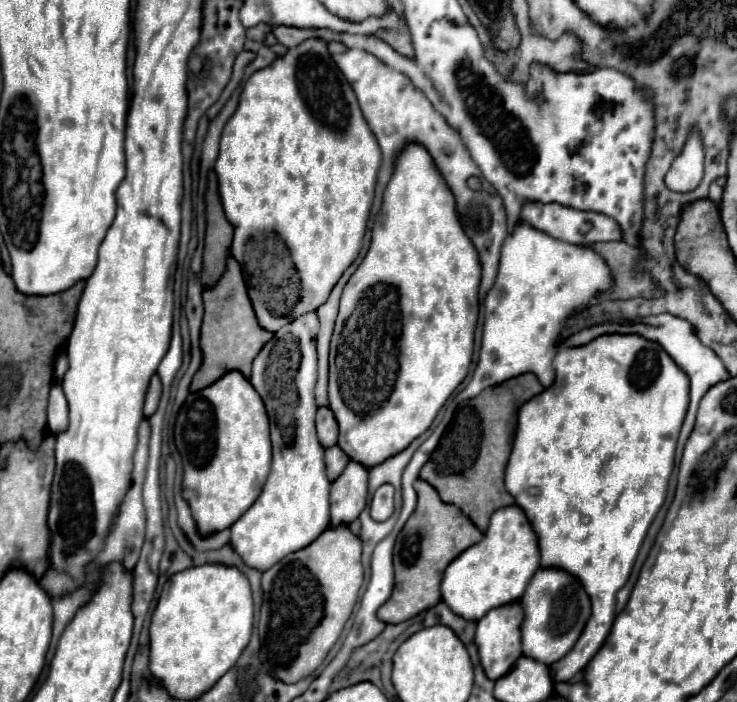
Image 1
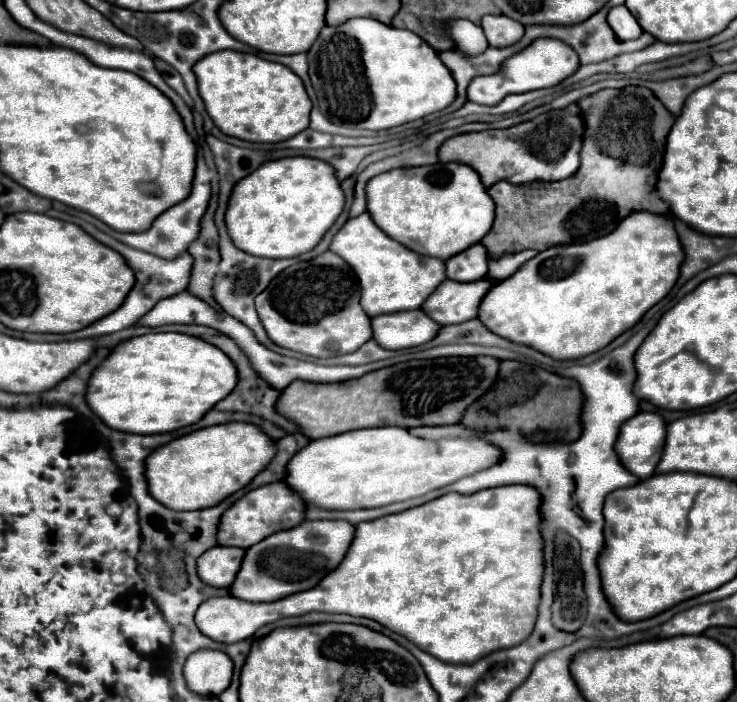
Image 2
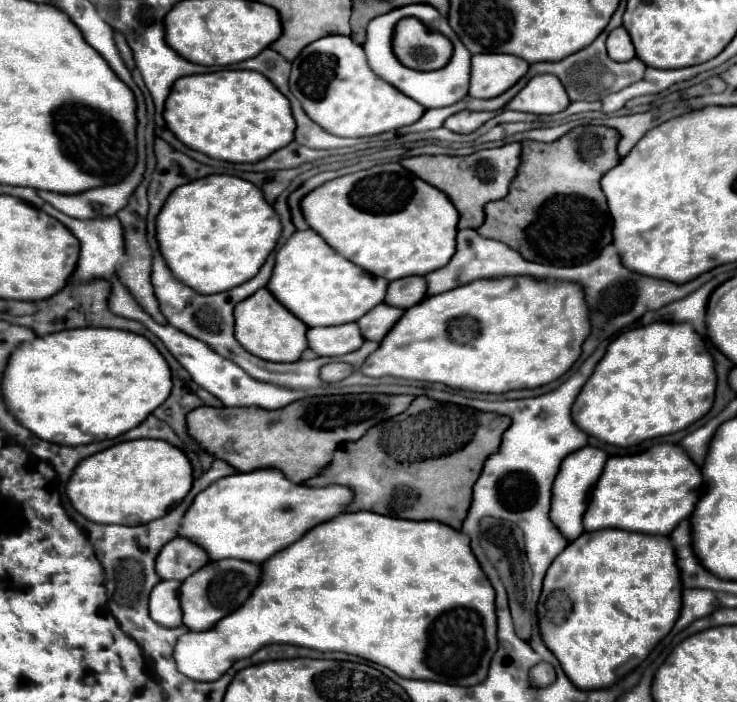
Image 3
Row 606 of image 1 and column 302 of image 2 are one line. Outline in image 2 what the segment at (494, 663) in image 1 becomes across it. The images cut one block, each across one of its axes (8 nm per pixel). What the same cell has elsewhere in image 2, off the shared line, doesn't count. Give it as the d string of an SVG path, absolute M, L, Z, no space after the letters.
M274 482L268 486L260 486L244 494L238 502L234 502L224 512L220 520L220 528L218 528L218 544L250 548L274 532L290 530L298 526L300 522L304 522L304 518L306 518L306 504L300 498L300 494L294 492L286 482Z

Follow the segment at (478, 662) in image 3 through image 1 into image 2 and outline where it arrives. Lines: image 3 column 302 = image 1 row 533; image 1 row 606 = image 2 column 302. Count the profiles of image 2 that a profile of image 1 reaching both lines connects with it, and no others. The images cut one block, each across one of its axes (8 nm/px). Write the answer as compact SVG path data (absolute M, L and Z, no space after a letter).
M514 484L514 486L500 486L500 488L488 488L470 496L462 496L456 492L450 492L446 496L440 496L436 500L430 500L422 506L398 512L398 514L388 514L370 522L360 522L356 526L356 536L352 540L352 546L344 558L344 562L326 578L322 578L312 590L300 592L300 594L290 594L288 598L280 598L278 602L248 602L242 598L234 598L234 596L218 596L218 598L208 598L206 602L202 602L196 610L196 626L202 630L202 634L206 634L208 638L216 640L216 642L240 642L244 638L254 636L254 632L258 628L262 628L264 624L276 622L280 618L290 618L290 616L302 616L308 612L336 612L336 614L352 614L352 616L364 616L364 618L372 618L376 622L380 622L382 626L406 636L408 640L412 640L418 648L422 648L424 652L450 662L450 664L472 664L480 658L484 658L486 654L490 654L492 650L500 650L500 648L510 648L520 644L522 640L526 640L536 624L536 616L538 616L538 604L540 604L540 586L542 586L542 574L544 574L544 546L542 546L542 534L540 534L540 526L542 526L542 518L540 518L540 492L534 486L524 486L524 484Z

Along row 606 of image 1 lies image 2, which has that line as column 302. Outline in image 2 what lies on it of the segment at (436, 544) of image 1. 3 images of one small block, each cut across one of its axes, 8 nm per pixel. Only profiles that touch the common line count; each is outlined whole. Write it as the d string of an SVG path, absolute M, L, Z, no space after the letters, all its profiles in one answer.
M472 356L472 358L434 358L434 360L410 360L376 372L368 372L362 378L350 382L314 384L292 382L278 400L278 412L294 420L306 436L312 440L328 438L350 430L376 428L376 426L434 426L456 424L464 416L464 410L496 384L498 358Z

